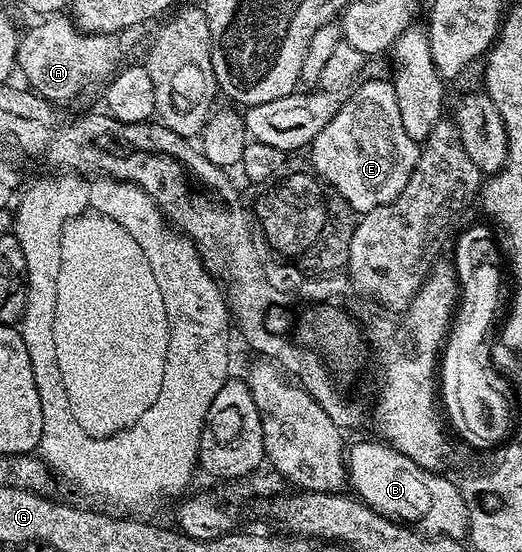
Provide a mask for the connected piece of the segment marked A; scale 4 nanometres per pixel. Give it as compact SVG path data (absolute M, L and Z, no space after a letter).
M48 17L37 23L40 23L37 27L21 34L16 62L19 74L24 74L23 82L49 103L64 105L95 75L107 76L113 70L112 62L120 55L120 47L113 36L89 35L68 17Z

